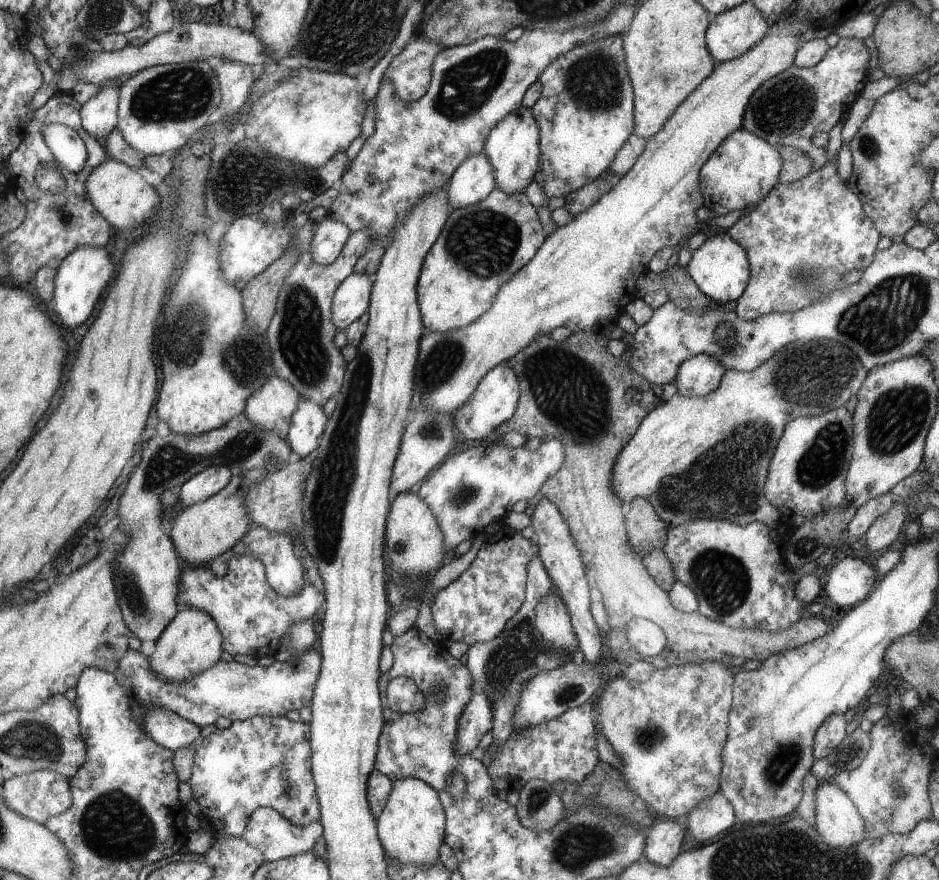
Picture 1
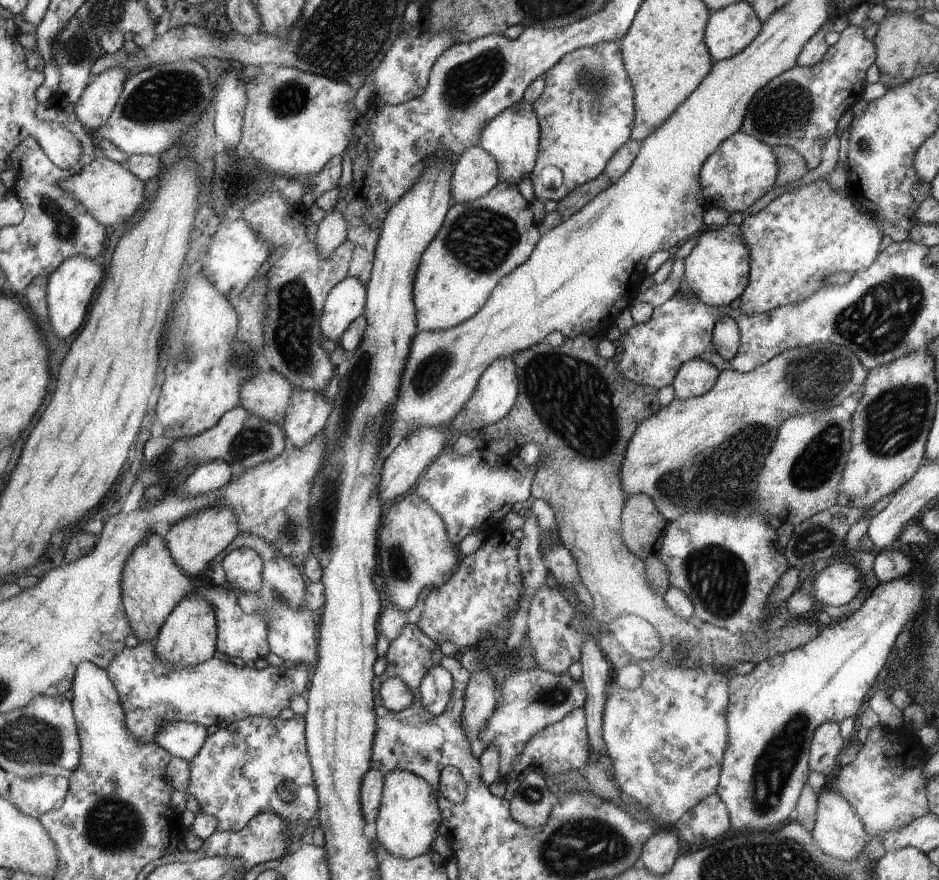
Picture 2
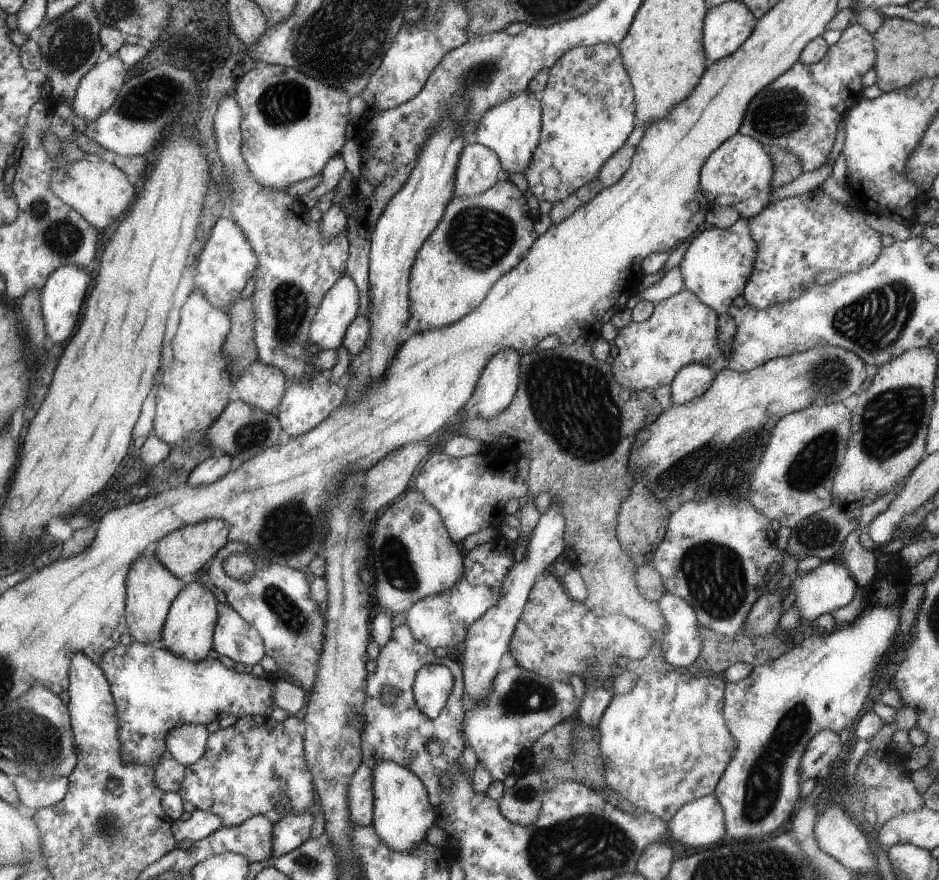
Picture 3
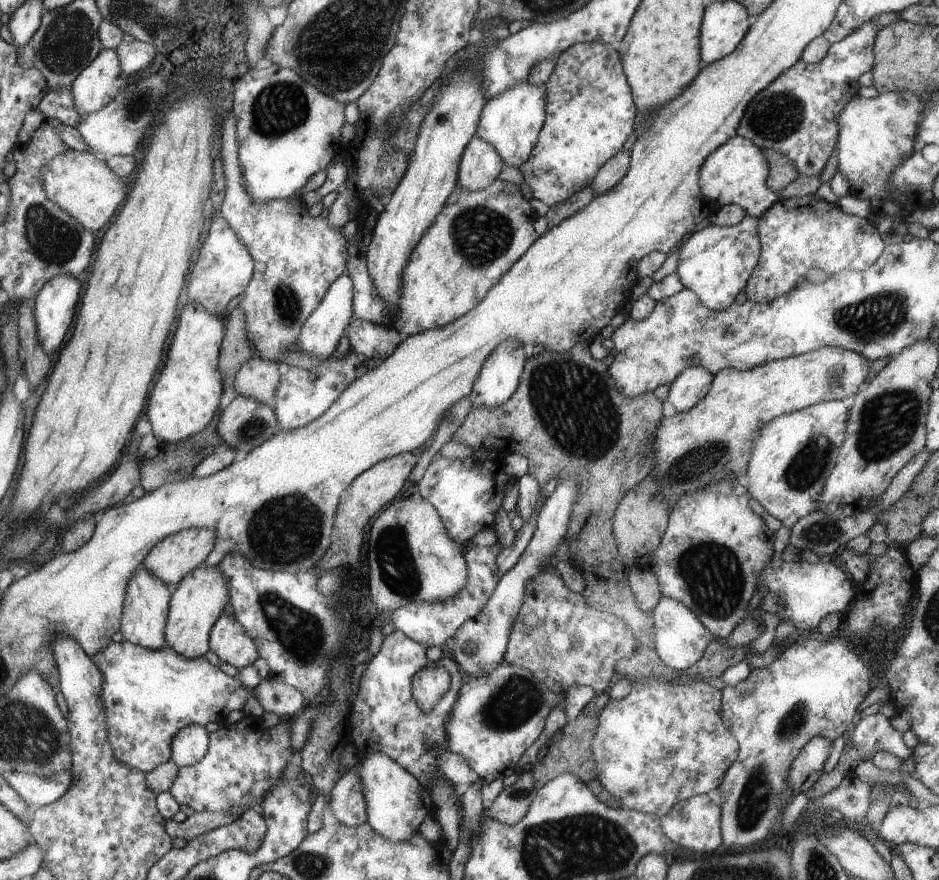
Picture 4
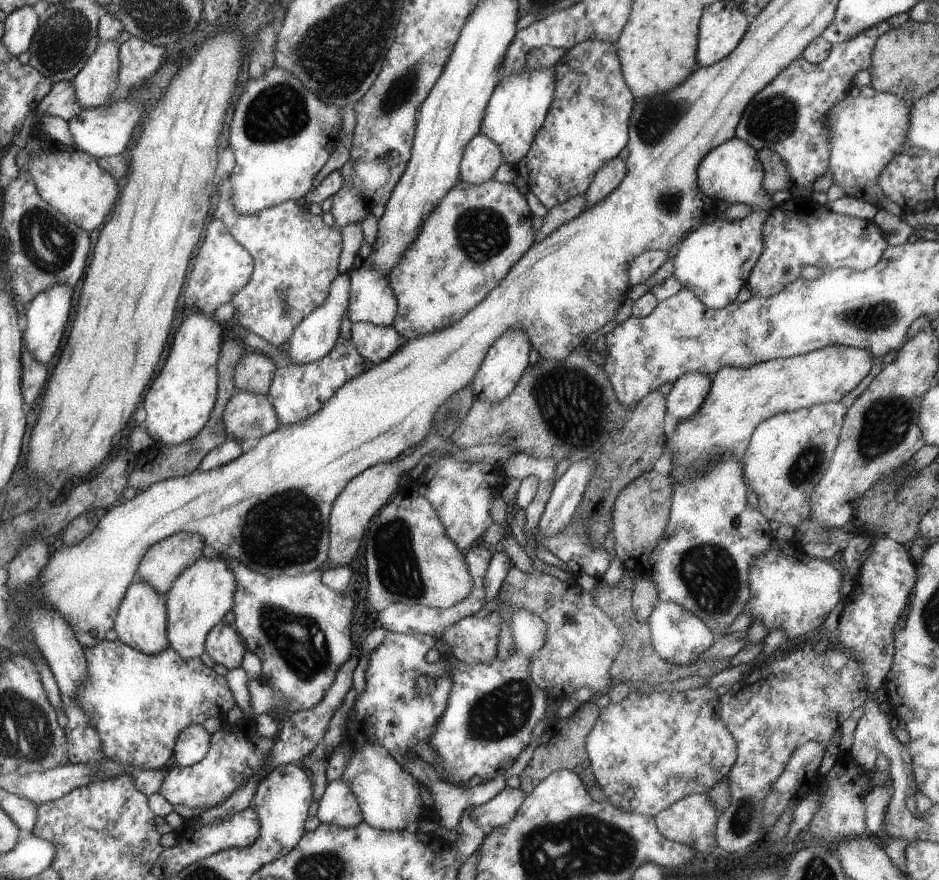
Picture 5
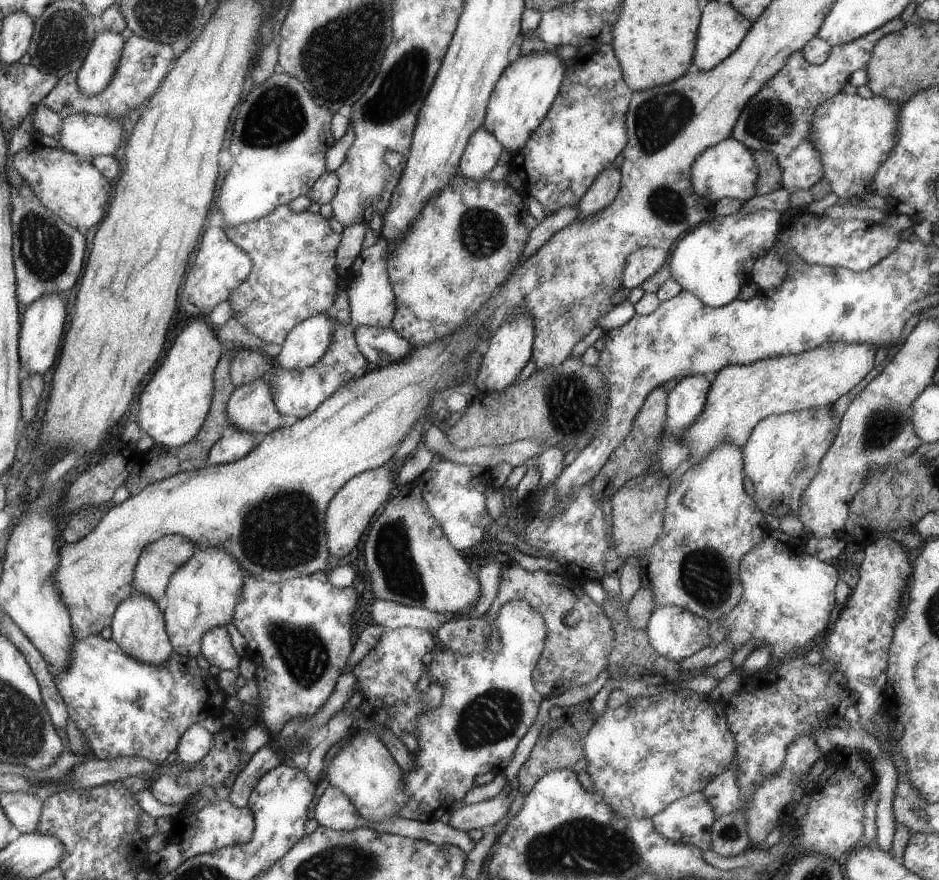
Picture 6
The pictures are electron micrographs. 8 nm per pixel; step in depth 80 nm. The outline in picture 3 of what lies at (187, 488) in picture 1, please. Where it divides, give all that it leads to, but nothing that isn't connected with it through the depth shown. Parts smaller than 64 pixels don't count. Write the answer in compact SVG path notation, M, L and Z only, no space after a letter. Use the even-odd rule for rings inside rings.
M214 450L213 455L191 470L187 483L192 487L211 485L226 476L230 470L231 456L221 450Z

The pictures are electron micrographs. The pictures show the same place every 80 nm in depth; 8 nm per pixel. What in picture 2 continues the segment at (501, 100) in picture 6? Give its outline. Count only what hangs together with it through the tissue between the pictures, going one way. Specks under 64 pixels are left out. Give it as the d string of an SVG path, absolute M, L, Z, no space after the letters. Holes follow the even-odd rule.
M522 100L503 110L483 128L479 147L491 153L497 160L500 180L518 187L518 182L536 170L541 136L542 128L534 106Z

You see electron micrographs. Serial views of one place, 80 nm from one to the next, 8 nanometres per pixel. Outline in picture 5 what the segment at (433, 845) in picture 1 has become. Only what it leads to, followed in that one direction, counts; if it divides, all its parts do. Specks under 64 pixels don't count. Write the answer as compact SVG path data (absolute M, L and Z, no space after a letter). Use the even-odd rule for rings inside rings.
M363 744L359 749L354 748L353 756L350 758L350 762L348 762L348 766L340 779L344 779L351 786L359 800L361 811L363 812L363 822L371 825L372 828L379 829L380 831L394 832L394 830L404 830L410 822L418 822L418 818L420 818L420 810L422 810L422 800L420 800L420 783L416 780L416 778L414 778L414 776L412 776L412 774L410 774L410 771L406 770L406 768L404 768L404 766L402 766L399 761L397 761L395 757L393 757L391 753L383 747L383 745Z

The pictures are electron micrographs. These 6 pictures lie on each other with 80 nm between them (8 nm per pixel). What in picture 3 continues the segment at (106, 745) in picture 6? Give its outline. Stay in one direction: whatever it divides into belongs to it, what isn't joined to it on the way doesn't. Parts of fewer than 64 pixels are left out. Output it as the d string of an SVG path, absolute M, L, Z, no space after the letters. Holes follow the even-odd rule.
M134 641L130 646L119 644L107 652L99 667L107 675L111 684L112 694L117 704L117 717L120 724L121 752L128 763L152 763L167 756L166 736L174 727L181 724L208 725L210 722L220 722L229 714L242 718L246 715L269 718L275 709L275 684L266 676L255 676L252 673L239 672L237 668L227 668L219 659L209 657L201 661L189 661L184 657L166 650L155 643L139 643Z

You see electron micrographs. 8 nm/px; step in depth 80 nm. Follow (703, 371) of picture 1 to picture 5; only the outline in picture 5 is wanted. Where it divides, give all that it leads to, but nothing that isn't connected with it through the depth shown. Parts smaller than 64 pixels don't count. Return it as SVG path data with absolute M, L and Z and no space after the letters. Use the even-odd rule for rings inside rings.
M693 372L680 376L666 394L667 410L679 420L692 416L702 406L711 387L707 374Z

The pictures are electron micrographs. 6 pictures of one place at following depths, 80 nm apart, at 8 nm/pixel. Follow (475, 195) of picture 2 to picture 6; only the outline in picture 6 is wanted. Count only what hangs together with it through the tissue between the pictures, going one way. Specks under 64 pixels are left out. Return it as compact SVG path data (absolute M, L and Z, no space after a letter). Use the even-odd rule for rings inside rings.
M480 127L463 152L459 164L461 174L472 180L486 179L492 168L503 162L504 151L498 138L490 130Z

